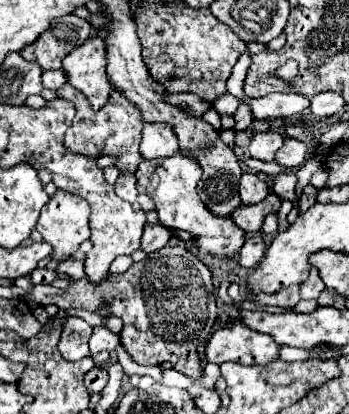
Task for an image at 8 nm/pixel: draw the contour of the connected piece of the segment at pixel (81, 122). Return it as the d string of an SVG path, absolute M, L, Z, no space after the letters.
M63 84L63 88L57 90L57 96L73 102L77 108L75 120L65 134L65 148L69 152L83 154L87 158L111 156L111 158L115 158L115 166L121 172L133 174L137 170L137 164L141 162L139 142L141 142L143 120L141 120L141 112L135 108L135 104L131 104L131 100L127 100L127 96L123 96L123 92L113 88L107 104L97 112L91 108L89 100L81 92L77 92L71 84Z

